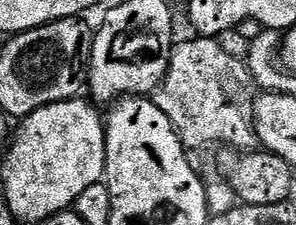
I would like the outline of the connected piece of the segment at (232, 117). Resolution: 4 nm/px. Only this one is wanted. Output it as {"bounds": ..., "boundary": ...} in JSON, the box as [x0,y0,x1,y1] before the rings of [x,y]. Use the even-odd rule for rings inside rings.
{"bounds":[152,36,260,152],"boundary":[[[199,36],[192,41],[180,42],[173,46],[168,73],[164,78],[164,83],[152,95],[152,100],[171,119],[171,123],[177,129],[182,141],[191,142],[191,137],[196,141],[212,139],[222,141],[228,144],[225,146],[239,152],[253,152],[260,145],[255,128],[245,110],[243,112],[240,108],[226,101],[224,97],[226,81],[236,81],[237,91],[244,95],[248,95],[252,91],[254,93],[257,90],[255,79],[245,58],[240,59],[226,53],[217,38]]]}

